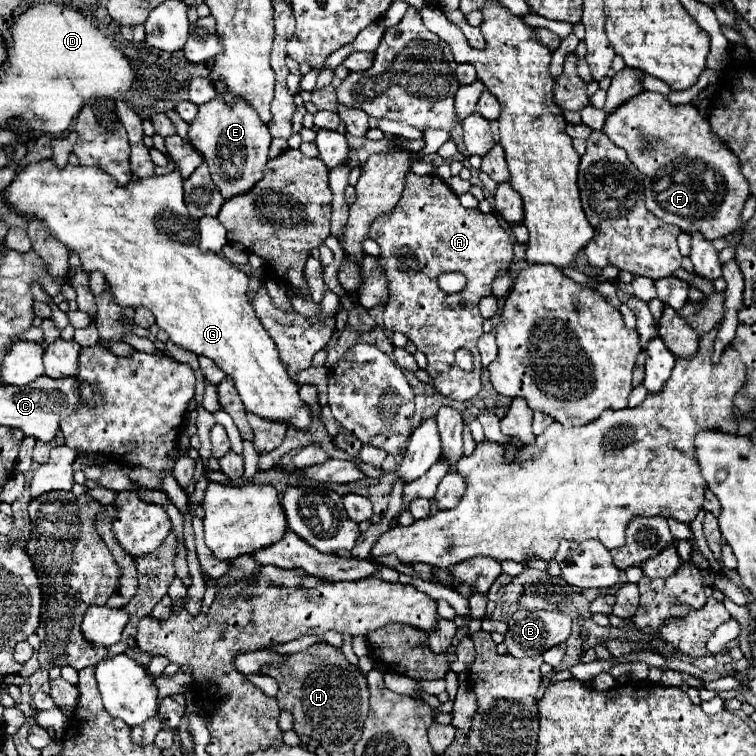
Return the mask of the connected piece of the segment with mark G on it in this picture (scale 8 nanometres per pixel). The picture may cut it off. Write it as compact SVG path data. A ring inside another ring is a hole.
M47 160L23 168L5 192L5 202L9 206L27 214L27 218L41 220L51 228L57 240L69 250L75 250L85 272L101 270L121 306L149 308L155 314L157 326L169 334L169 340L175 346L211 358L227 376L231 376L247 412L265 420L285 422L297 430L309 430L311 416L307 404L299 396L299 384L289 378L273 338L249 304L249 276L223 256L199 250L199 224L183 202L183 178L177 170L167 176L131 180L127 186L121 186L97 166L67 164L59 168L53 160Z

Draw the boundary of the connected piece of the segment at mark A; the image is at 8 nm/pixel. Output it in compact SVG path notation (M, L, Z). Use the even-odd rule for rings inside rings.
M411 172L401 200L393 212L373 220L369 236L381 248L379 260L389 280L389 302L383 314L385 330L405 334L427 356L427 374L441 396L459 402L475 398L481 388L481 358L475 346L483 336L477 304L491 294L491 282L497 272L511 264L513 246L507 230L495 214L485 216L477 208L459 206L455 192L439 176L417 176ZM445 272L461 272L467 278L467 286L451 294L451 304L449 296L437 286L437 278ZM461 302L467 302L467 306L463 308ZM459 348L473 354L471 372L463 372L457 366L455 352Z

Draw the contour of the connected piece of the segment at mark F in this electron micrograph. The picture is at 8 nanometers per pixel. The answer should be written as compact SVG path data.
M641 92L637 98L631 98L617 110L617 114L609 114L603 126L603 132L621 146L629 160L635 164L635 168L651 180L651 188L645 188L645 200L647 210L653 212L663 222L679 226L687 234L701 232L705 240L717 240L731 232L737 232L741 228L741 208L745 200L749 198L749 188L745 178L741 178L741 166L737 156L721 146L713 134L709 134L709 122L705 122L705 116L693 108L691 104L685 106L673 106L663 94L657 92Z

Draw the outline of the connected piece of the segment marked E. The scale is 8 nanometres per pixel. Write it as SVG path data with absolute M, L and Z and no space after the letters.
M217 82L217 98L201 106L197 118L189 124L189 144L203 156L205 164L209 166L211 180L223 200L229 200L247 194L263 178L263 168L269 160L267 152L271 144L271 134L261 118L257 118L255 110L249 110L245 102L237 100L233 108L225 104L221 98L223 92L225 86Z

